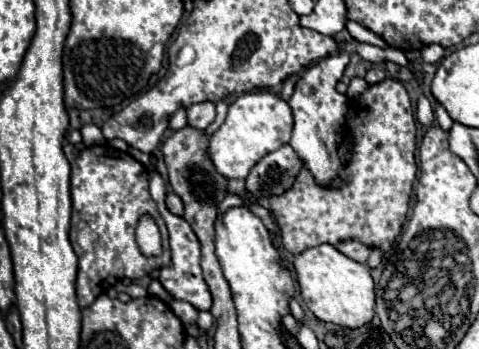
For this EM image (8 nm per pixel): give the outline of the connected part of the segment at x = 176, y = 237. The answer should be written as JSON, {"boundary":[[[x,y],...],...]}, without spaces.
{"boundary":[[[149,172],[149,188],[151,188],[151,198],[155,200],[159,214],[163,216],[167,230],[169,230],[169,246],[171,246],[171,266],[161,268],[159,274],[159,282],[163,284],[163,288],[175,298],[175,300],[185,300],[189,304],[193,304],[197,310],[209,310],[211,306],[211,298],[209,298],[209,288],[201,276],[201,252],[199,252],[199,240],[195,236],[195,232],[191,230],[191,226],[181,218],[171,214],[165,208],[165,182],[159,176],[159,172]]]}

